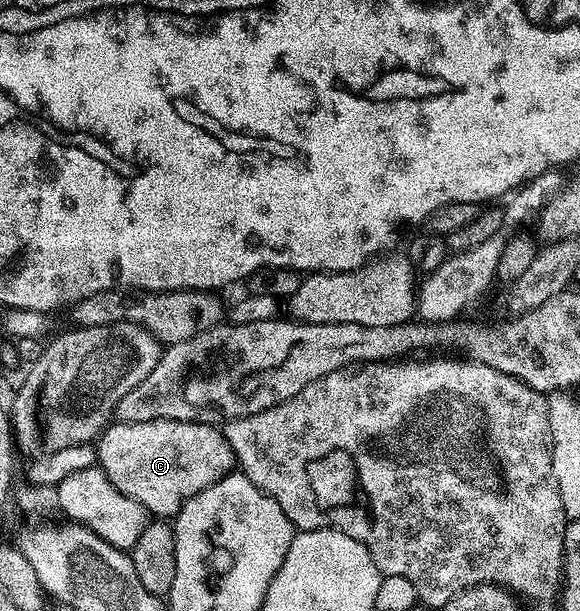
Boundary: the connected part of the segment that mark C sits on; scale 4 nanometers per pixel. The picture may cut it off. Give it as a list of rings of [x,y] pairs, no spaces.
[[[117,420],[109,424],[98,438],[98,465],[122,495],[142,503],[142,507],[146,507],[149,514],[157,518],[172,519],[194,495],[198,495],[206,487],[218,483],[233,472],[234,458],[230,443],[215,425],[185,421],[126,423]]]

